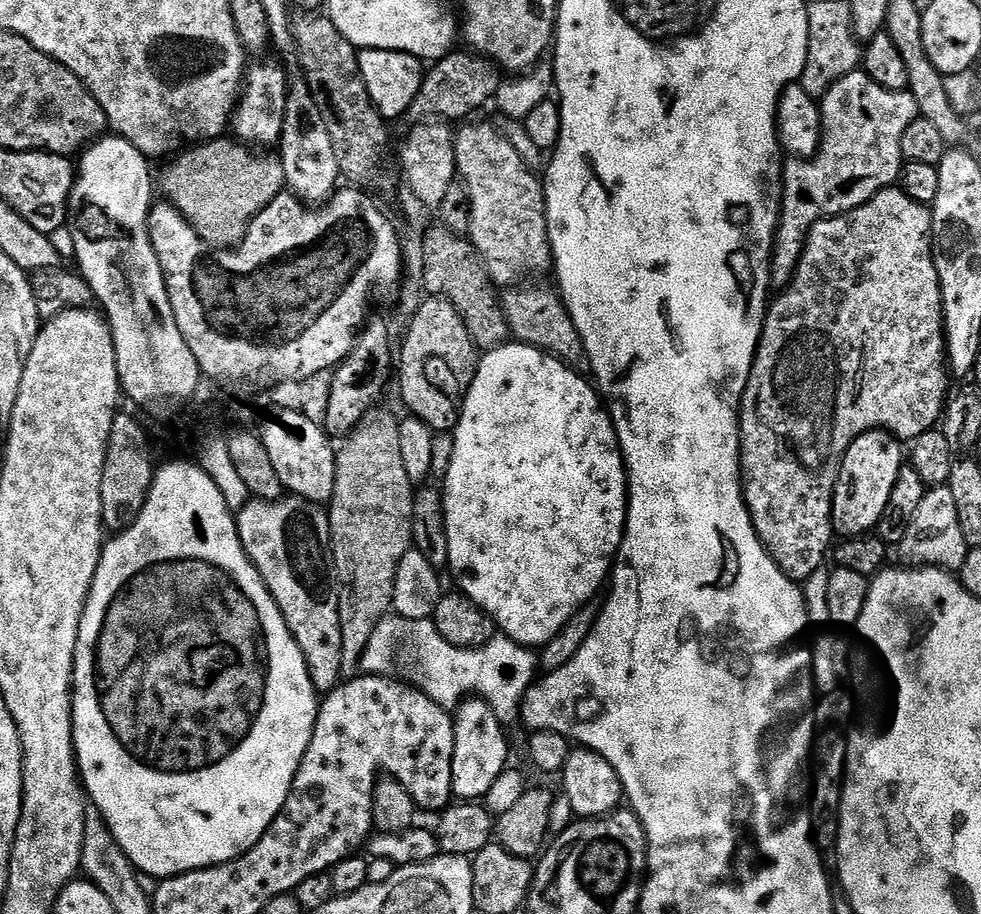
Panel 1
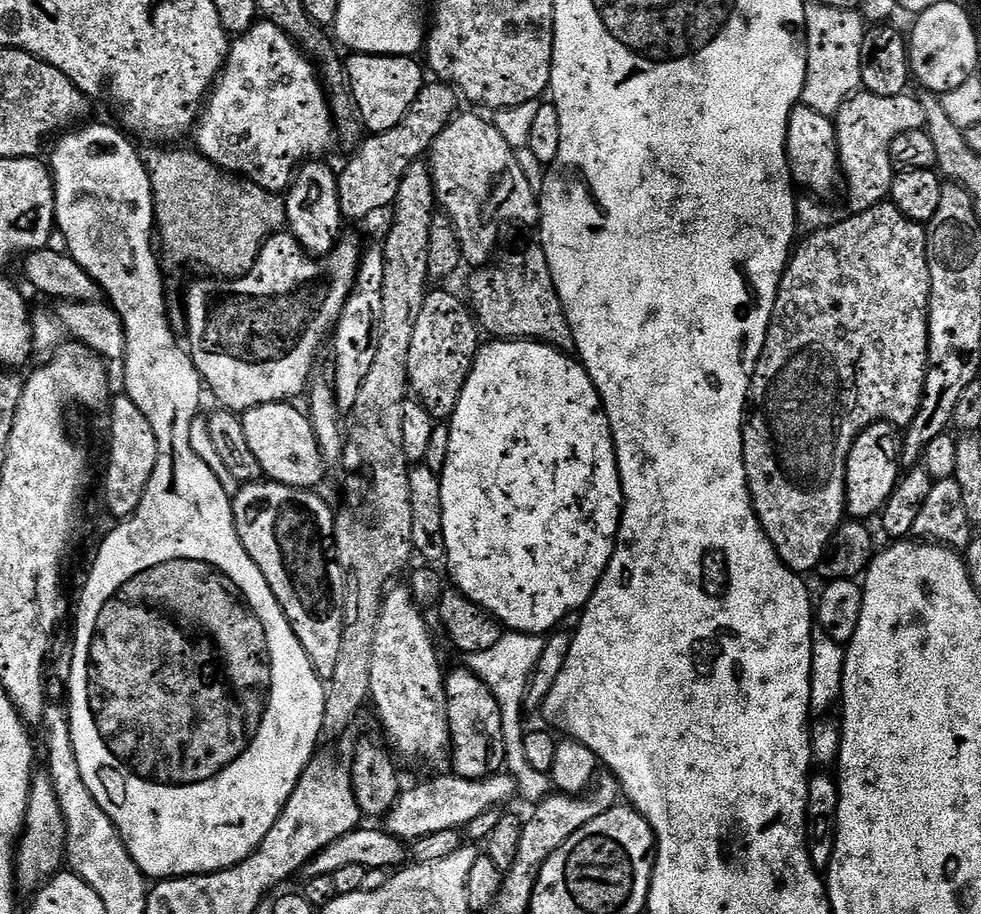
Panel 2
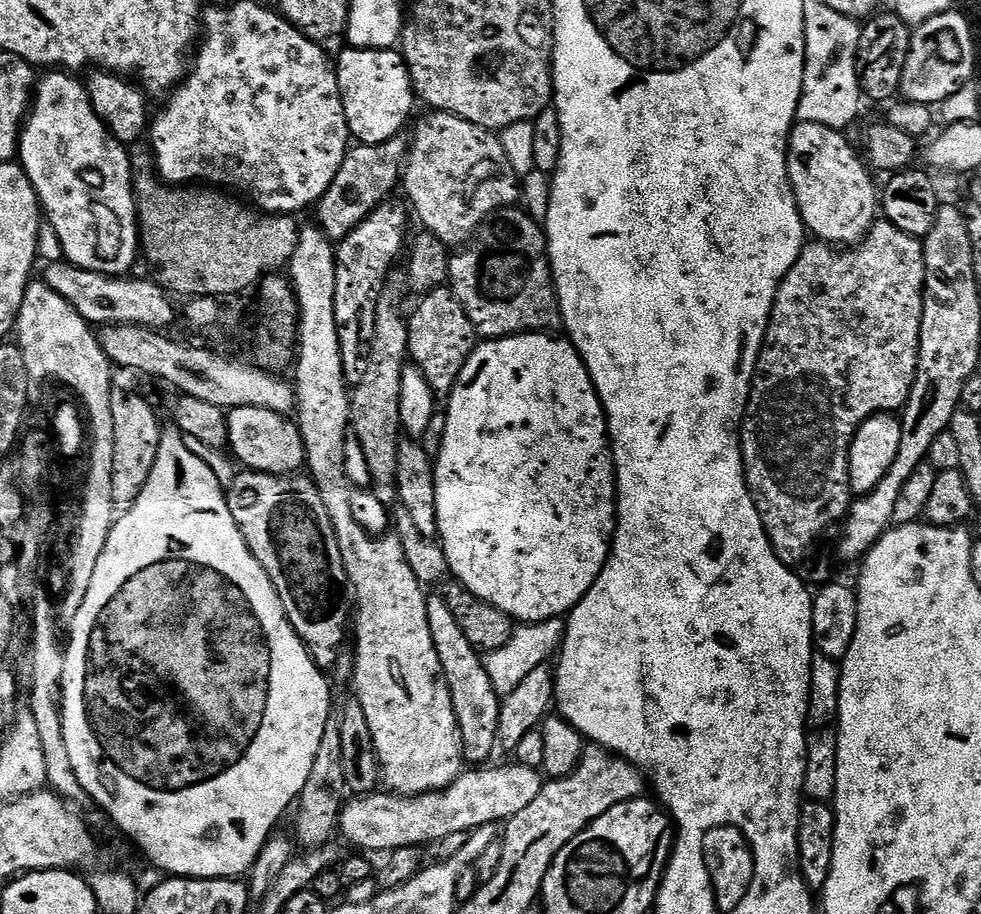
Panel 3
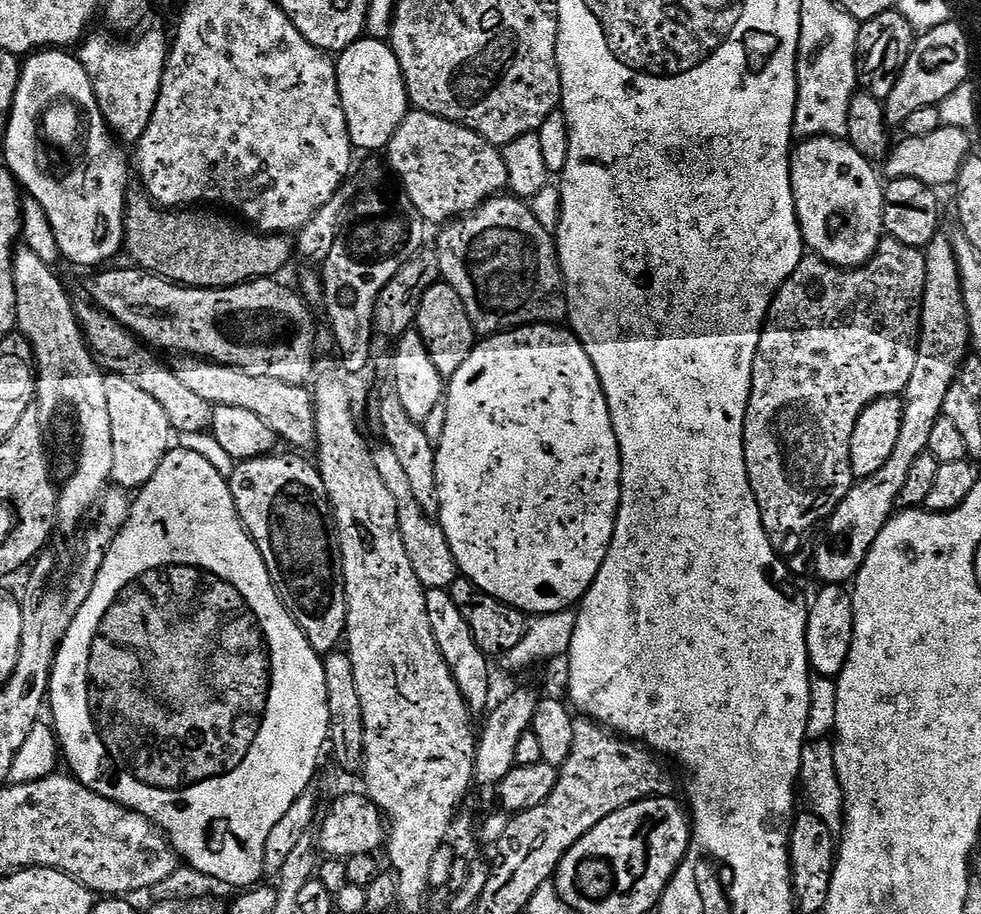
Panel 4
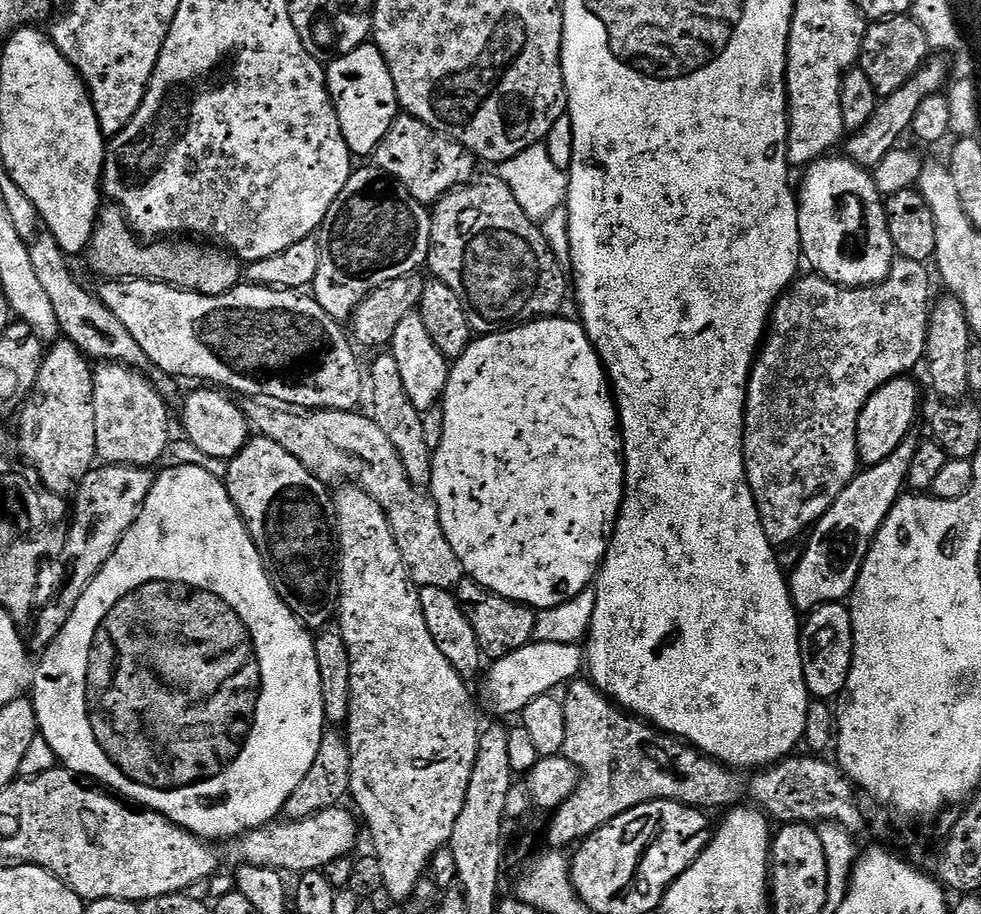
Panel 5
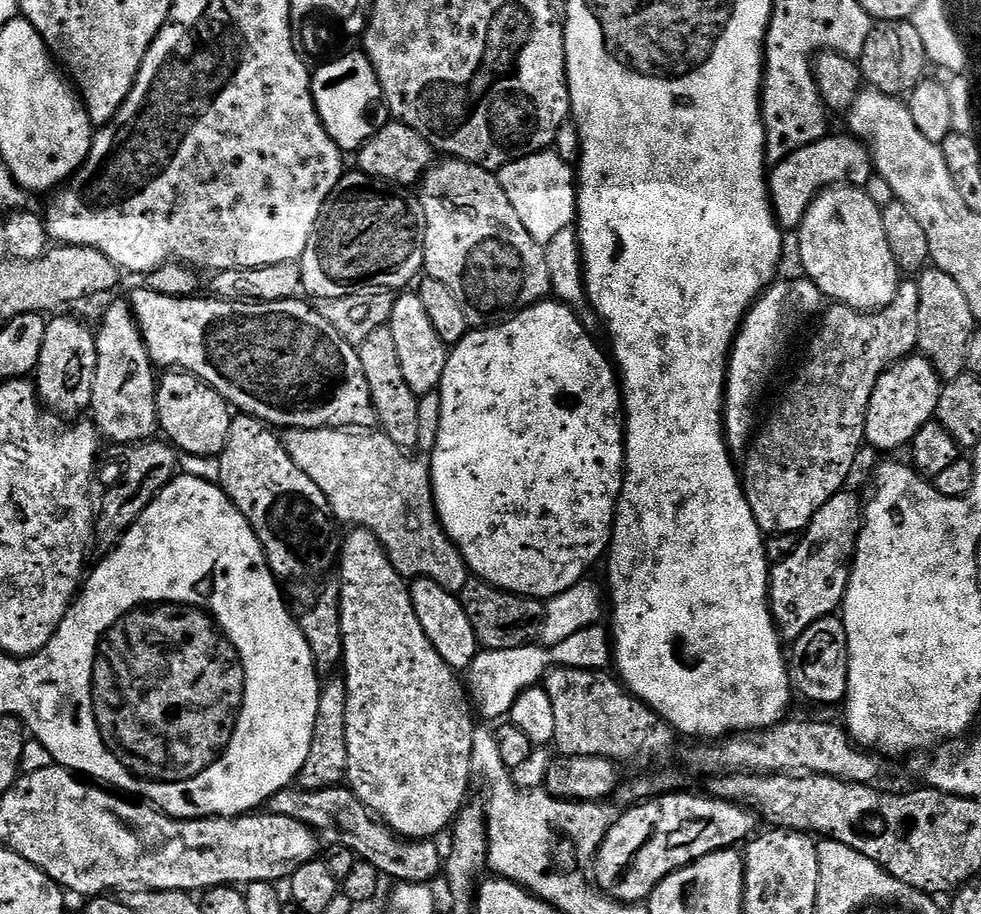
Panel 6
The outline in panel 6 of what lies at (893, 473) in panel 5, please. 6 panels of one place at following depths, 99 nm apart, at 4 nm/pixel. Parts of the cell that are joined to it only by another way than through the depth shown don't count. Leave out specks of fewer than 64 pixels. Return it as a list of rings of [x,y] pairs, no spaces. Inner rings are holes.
[[[851,490],[839,492],[814,518],[809,522],[799,537],[800,545],[770,572],[768,585],[768,603],[772,605],[772,618],[780,630],[785,641],[795,642],[814,622],[833,615],[843,605],[844,595],[852,577],[852,562],[856,554],[856,539],[860,537],[862,527],[862,500],[855,496]]]

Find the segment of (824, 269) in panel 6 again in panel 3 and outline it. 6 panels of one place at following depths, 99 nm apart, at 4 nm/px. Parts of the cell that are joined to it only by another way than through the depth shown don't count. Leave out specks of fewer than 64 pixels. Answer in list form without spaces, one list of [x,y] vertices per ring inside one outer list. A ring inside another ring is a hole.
[[[800,122],[788,137],[788,177],[805,229],[811,235],[813,232],[817,241],[833,246],[861,243],[877,223],[882,208],[882,196],[872,181],[869,165],[862,156],[860,161],[859,154],[844,136],[847,135],[835,128]]]

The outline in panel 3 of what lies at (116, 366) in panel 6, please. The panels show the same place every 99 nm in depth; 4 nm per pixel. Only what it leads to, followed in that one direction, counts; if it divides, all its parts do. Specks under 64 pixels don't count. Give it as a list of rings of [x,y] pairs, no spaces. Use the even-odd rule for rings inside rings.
[[[128,396],[115,405],[114,414],[114,474],[113,502],[116,506],[127,506],[135,502],[146,486],[158,458],[162,423],[156,412],[140,396]]]

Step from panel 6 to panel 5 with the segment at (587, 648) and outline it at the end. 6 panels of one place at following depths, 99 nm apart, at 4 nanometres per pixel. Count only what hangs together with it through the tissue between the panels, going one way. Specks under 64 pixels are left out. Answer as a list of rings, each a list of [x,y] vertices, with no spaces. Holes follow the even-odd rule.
[[[532,641],[489,665],[491,668],[482,688],[486,702],[500,714],[521,713],[534,698],[547,695],[555,691],[554,688],[559,689],[577,679],[583,671],[585,660],[583,649],[577,644]]]

